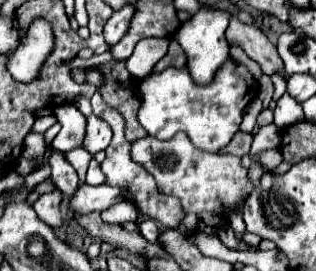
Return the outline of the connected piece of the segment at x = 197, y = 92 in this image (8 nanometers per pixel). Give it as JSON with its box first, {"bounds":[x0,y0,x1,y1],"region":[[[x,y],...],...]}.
{"bounds":[137,58,257,152],"region":[[[233,58],[219,66],[209,84],[197,84],[191,78],[187,66],[169,68],[163,72],[151,72],[141,80],[141,106],[137,112],[137,120],[153,138],[171,140],[177,132],[185,132],[197,148],[205,152],[219,152],[231,142],[233,134],[239,132],[243,110],[249,106],[255,94],[257,82],[253,80],[251,72]]]}

